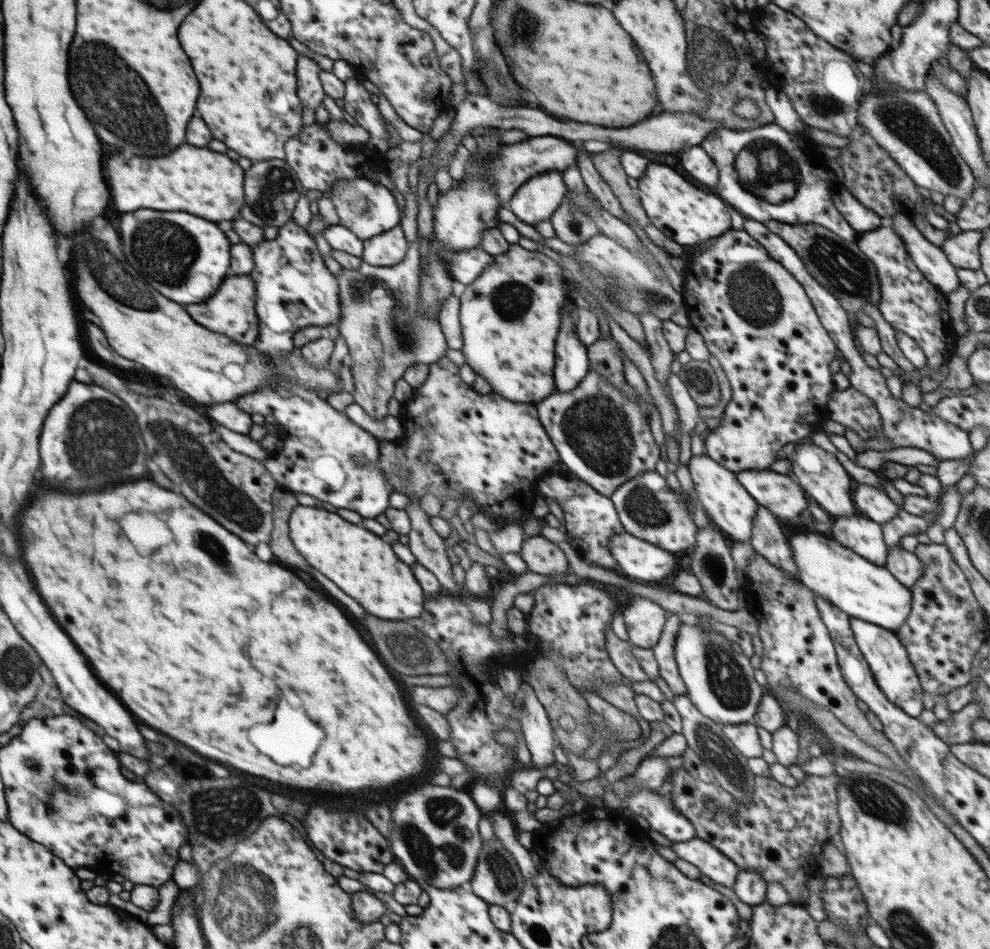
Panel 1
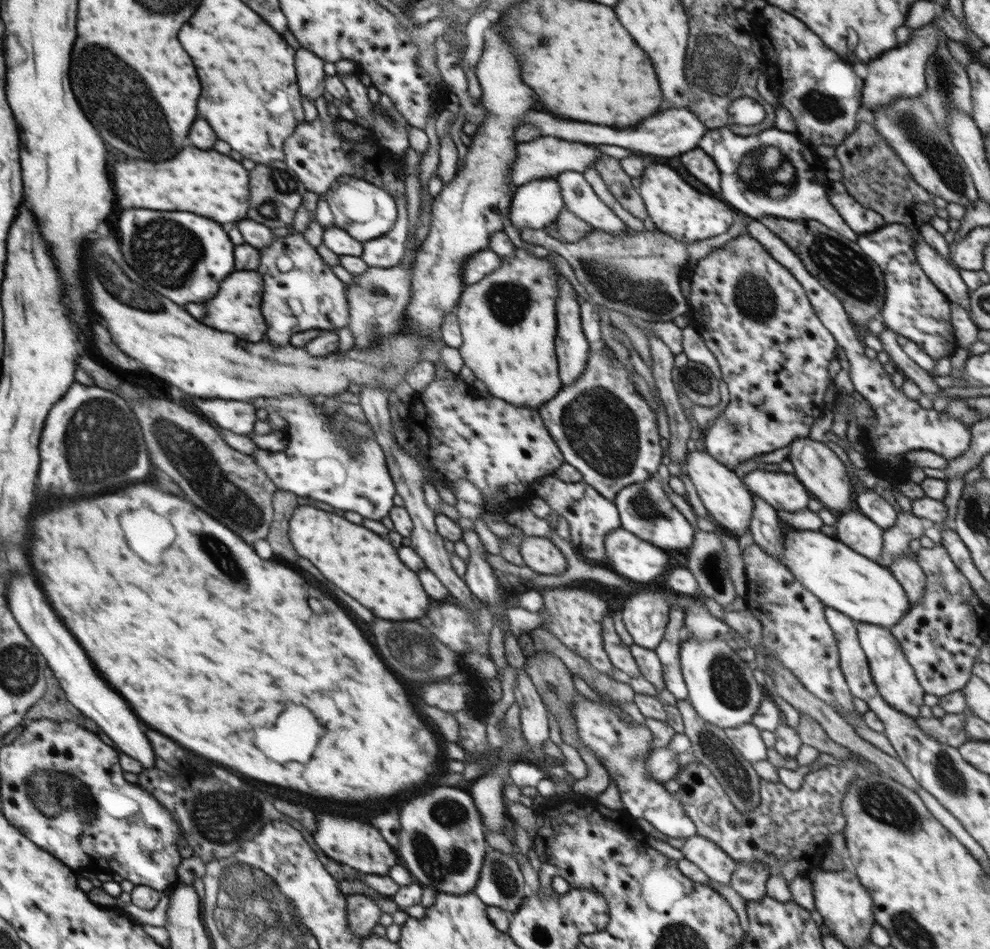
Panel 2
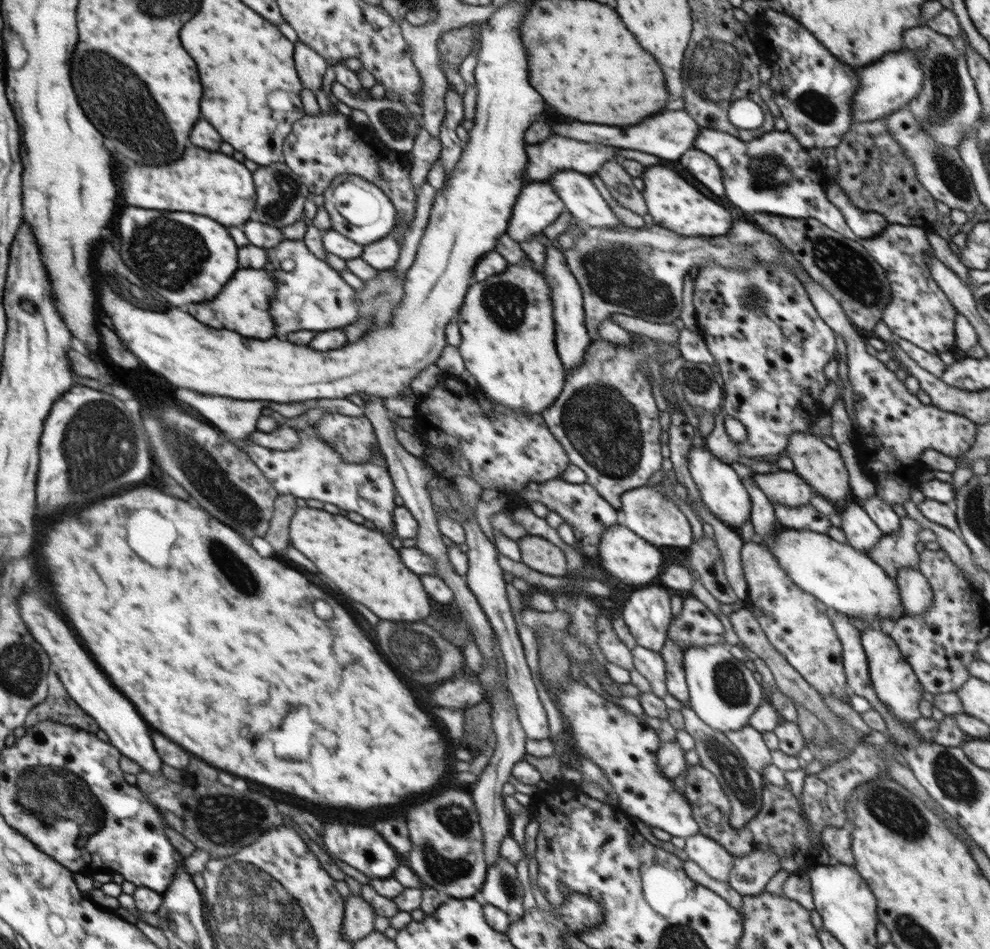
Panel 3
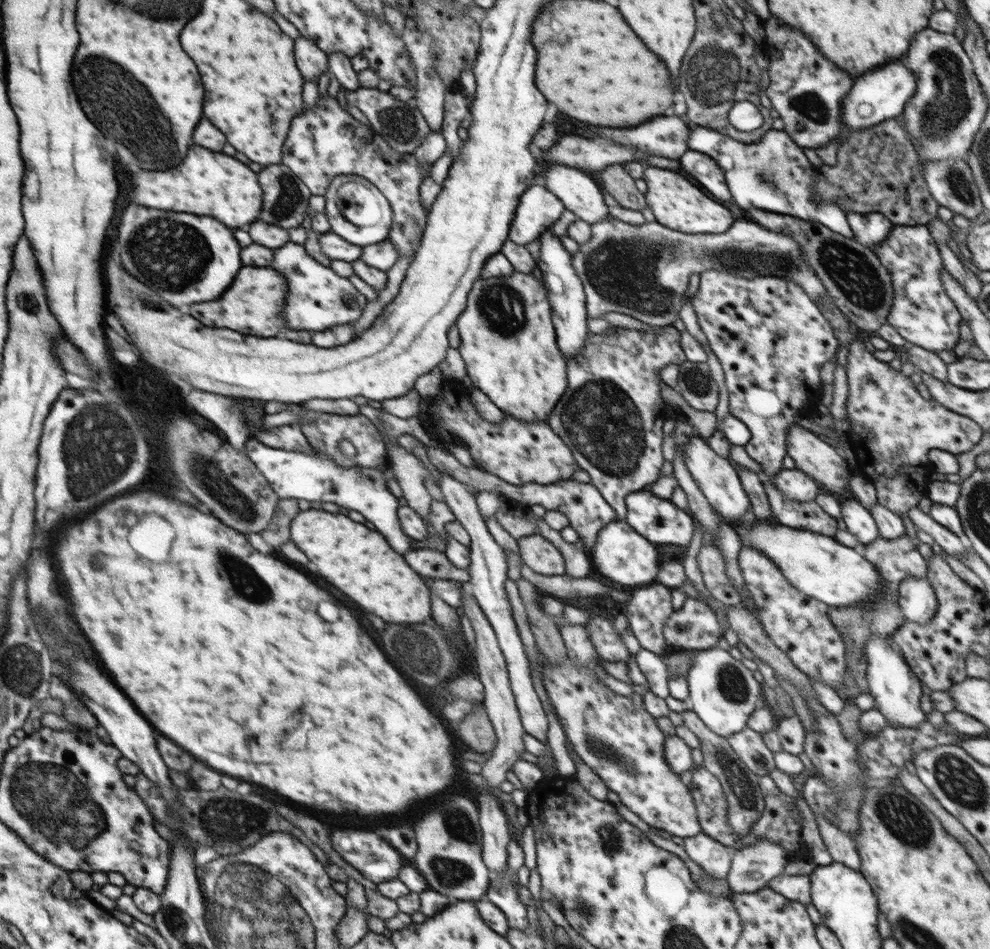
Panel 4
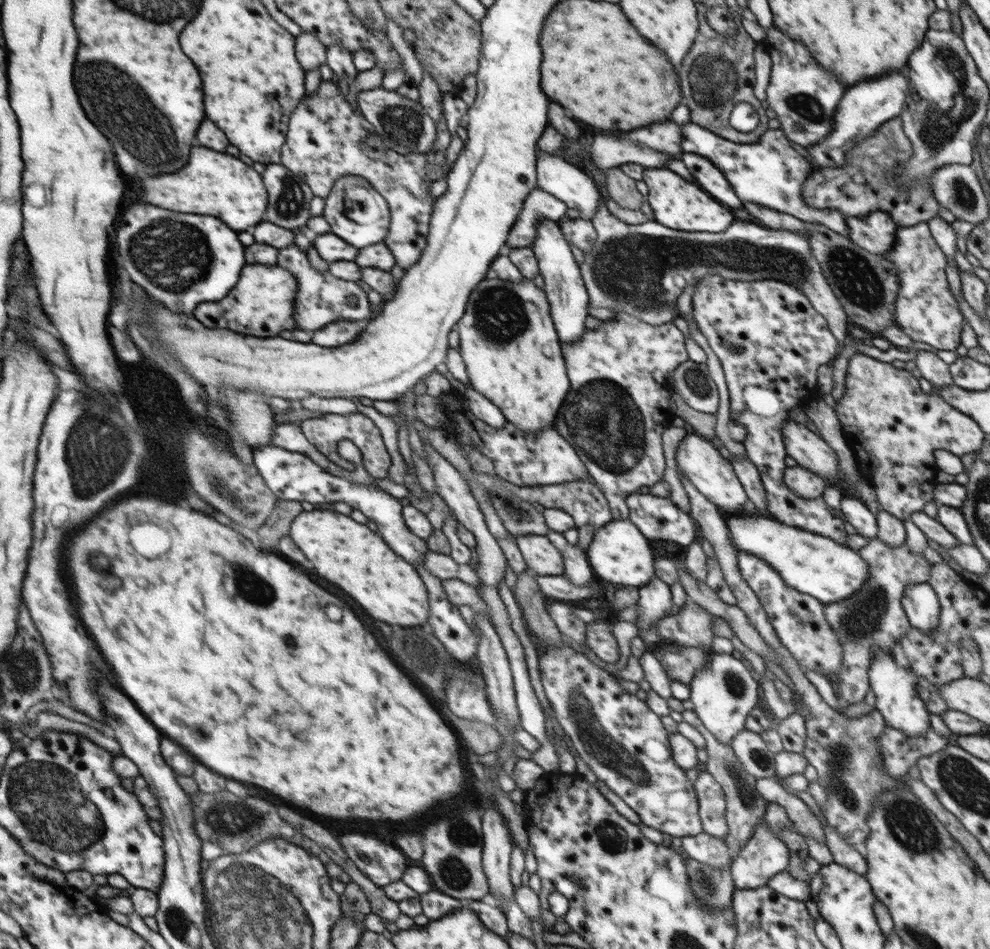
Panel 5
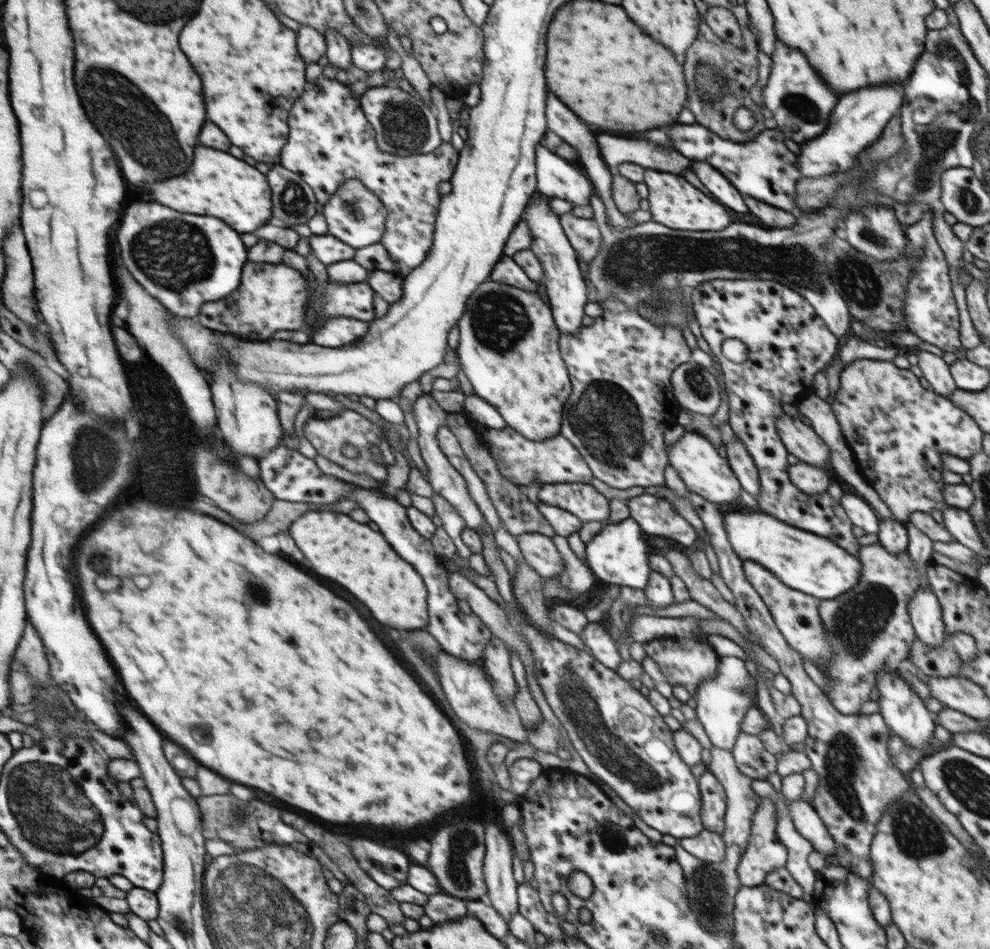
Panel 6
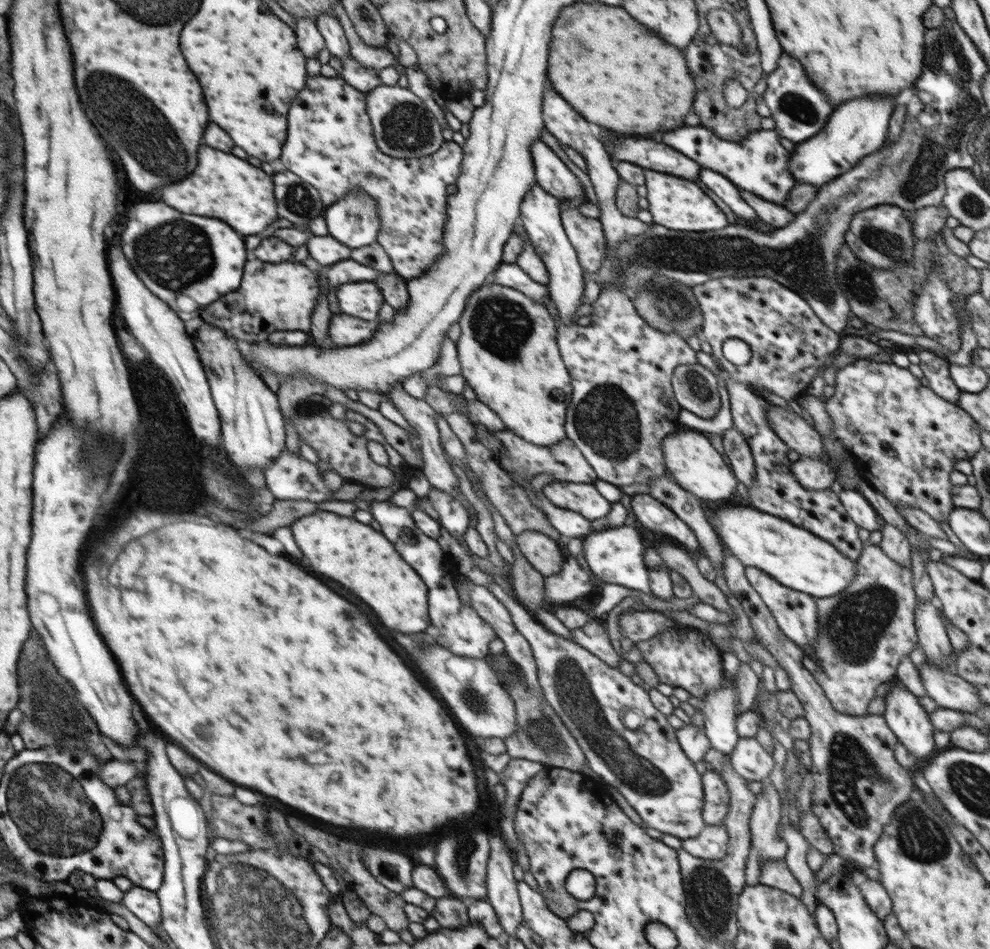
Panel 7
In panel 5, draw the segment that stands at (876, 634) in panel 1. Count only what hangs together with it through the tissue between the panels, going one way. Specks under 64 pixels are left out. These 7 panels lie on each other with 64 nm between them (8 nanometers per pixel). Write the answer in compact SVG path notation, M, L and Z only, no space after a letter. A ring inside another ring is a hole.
M876 651L868 669L870 690L876 697L875 708L884 717L888 727L898 729L910 737L925 736L931 728L930 712L919 698L918 676L898 666L893 655Z

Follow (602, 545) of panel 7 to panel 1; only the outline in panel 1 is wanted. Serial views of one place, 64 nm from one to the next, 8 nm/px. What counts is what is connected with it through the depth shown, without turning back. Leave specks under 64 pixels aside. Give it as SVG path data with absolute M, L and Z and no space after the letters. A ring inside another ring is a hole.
M624 531L620 536L610 538L610 550L618 562L621 573L644 582L670 580L674 574L677 560L674 553L667 552L650 542L630 536Z

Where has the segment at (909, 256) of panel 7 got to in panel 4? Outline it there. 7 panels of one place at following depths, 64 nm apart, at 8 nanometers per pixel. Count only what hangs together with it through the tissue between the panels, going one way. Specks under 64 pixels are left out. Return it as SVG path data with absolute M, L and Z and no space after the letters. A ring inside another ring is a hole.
M844 212L849 227L854 233L854 240L868 248L884 241L893 227L892 222L879 213Z

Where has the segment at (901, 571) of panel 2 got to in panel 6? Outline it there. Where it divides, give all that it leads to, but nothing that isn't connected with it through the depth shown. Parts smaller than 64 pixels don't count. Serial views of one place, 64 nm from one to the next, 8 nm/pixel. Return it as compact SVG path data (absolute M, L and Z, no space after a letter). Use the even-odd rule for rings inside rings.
M930 587L917 589L908 601L907 610L918 638L930 647L944 643L946 632L941 604Z

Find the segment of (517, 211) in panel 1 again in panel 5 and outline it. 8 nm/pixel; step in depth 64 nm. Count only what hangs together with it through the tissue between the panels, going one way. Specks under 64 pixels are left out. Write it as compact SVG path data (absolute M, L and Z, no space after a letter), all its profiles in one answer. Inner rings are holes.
M540 187L532 189L524 200L522 211L512 225L505 248L531 246L536 238L538 222L544 218L558 222L565 216L567 209L562 200Z

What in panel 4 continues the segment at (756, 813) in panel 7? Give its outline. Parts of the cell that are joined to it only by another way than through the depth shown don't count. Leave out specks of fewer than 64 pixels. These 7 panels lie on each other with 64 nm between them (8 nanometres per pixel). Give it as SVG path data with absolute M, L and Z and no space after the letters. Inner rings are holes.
M770 838L758 840L732 853L726 878L733 893L756 892L768 887L770 880L782 873L788 862L788 854L778 842Z

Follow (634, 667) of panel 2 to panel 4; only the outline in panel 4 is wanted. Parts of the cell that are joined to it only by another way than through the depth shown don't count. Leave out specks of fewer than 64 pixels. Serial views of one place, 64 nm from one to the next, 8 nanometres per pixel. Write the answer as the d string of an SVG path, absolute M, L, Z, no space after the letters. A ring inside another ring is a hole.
M592 617L587 624L587 631L599 658L607 664L628 663L632 654L614 631L612 622L602 617Z

